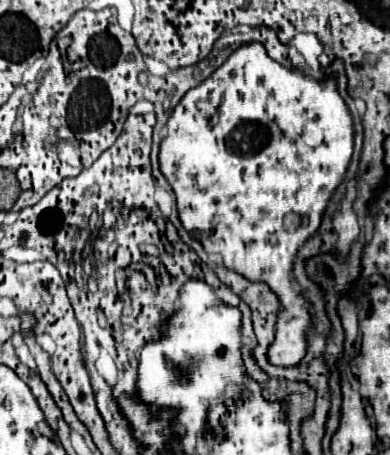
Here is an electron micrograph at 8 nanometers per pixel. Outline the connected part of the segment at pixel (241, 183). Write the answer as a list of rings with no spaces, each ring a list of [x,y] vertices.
[[[243,43],[239,49],[235,49],[231,53],[231,57],[219,69],[213,71],[213,75],[209,75],[201,85],[187,91],[187,95],[173,109],[173,113],[167,121],[167,137],[161,141],[161,149],[159,149],[159,165],[161,165],[161,173],[171,183],[171,187],[177,195],[177,211],[179,211],[179,219],[181,219],[183,227],[189,231],[191,237],[195,237],[203,243],[207,253],[221,255],[227,269],[239,271],[239,275],[247,275],[247,279],[267,283],[271,287],[271,291],[275,291],[279,295],[279,301],[283,303],[283,315],[279,315],[279,327],[277,327],[277,333],[275,333],[275,343],[271,345],[271,351],[269,351],[269,359],[271,359],[273,365],[281,365],[281,367],[297,365],[297,363],[301,363],[301,359],[307,353],[307,329],[309,329],[309,323],[311,323],[311,313],[309,313],[311,305],[303,297],[303,293],[293,291],[291,271],[293,271],[297,251],[313,235],[317,235],[317,231],[321,227],[321,221],[323,221],[325,207],[327,207],[331,195],[335,193],[335,189],[341,185],[341,181],[345,177],[345,171],[347,171],[347,167],[351,163],[351,157],[353,157],[353,133],[355,133],[353,131],[353,117],[351,117],[351,111],[349,111],[347,103],[339,95],[335,73],[331,73],[323,81],[317,81],[317,79],[301,73],[299,69],[283,67],[275,59],[269,59],[269,55],[267,55],[267,51],[261,43]]]

